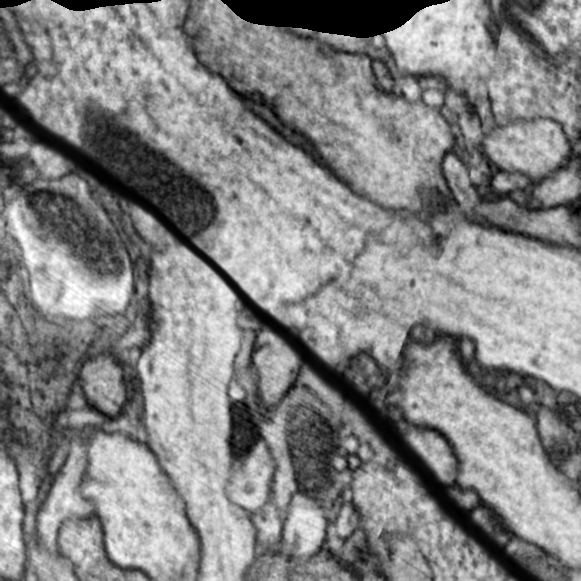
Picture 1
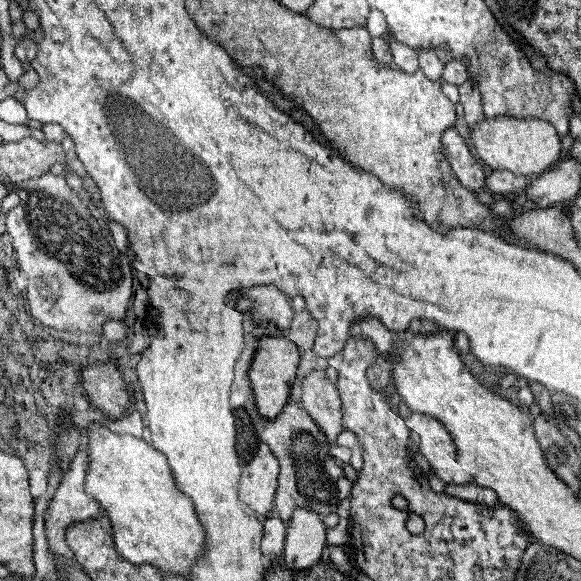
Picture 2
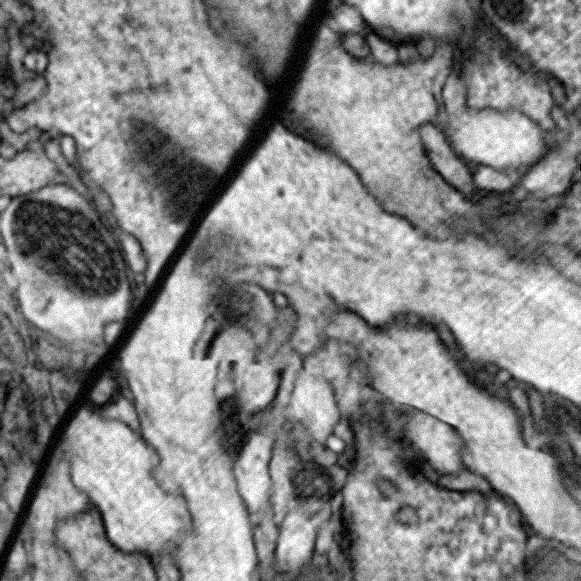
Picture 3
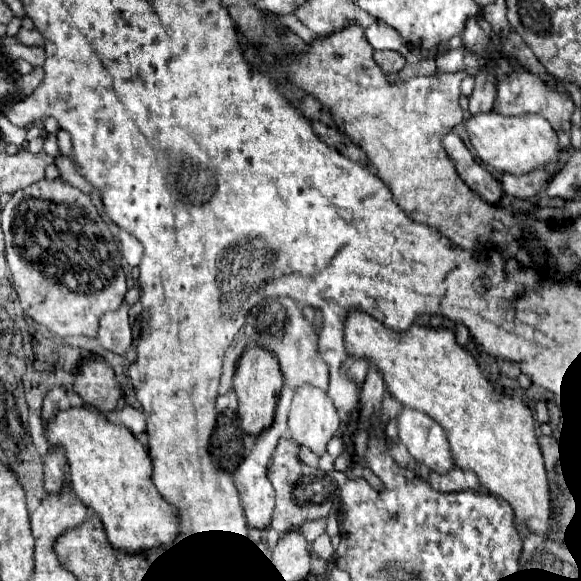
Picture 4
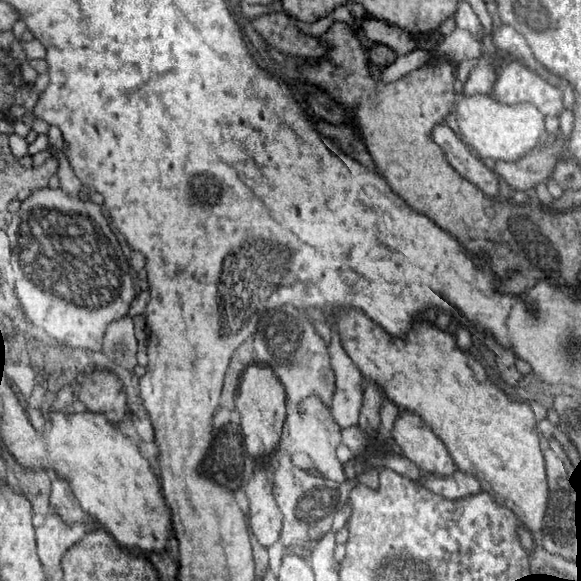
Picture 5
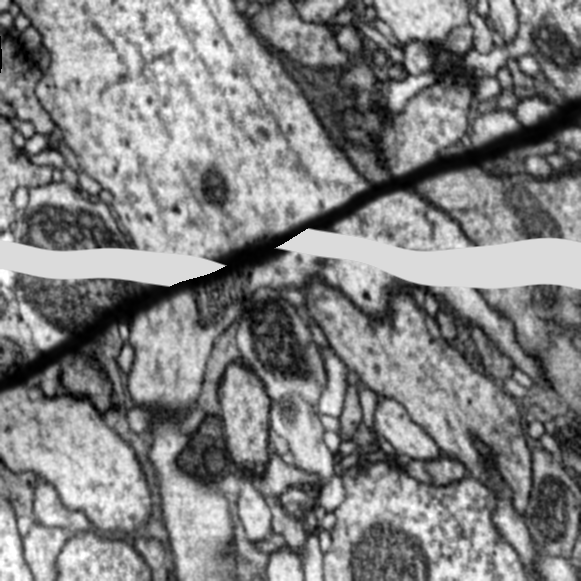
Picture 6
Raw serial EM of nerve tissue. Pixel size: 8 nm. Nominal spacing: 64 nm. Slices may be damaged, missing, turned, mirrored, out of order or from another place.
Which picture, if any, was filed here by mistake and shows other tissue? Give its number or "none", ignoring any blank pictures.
none

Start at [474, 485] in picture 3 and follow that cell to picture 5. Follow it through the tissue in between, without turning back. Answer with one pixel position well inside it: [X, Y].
[458, 487]

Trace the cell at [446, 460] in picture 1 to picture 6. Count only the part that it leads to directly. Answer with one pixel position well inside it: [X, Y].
[409, 438]

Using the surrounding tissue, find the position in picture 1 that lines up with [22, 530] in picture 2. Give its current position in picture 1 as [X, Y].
[11, 536]

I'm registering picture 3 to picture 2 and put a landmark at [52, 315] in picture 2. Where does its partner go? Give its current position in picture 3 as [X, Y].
[45, 316]

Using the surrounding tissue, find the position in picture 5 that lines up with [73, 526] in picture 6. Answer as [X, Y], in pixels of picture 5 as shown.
[87, 529]

